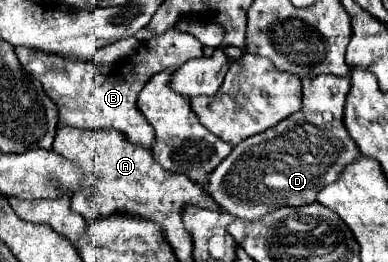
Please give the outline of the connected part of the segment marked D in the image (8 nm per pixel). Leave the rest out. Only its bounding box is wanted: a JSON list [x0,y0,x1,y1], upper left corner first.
[206,76,362,220]

